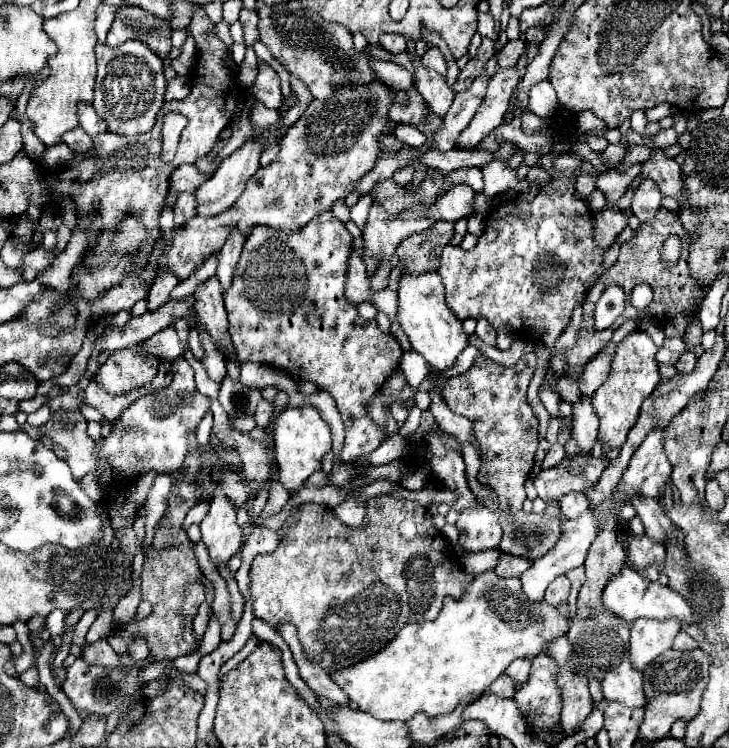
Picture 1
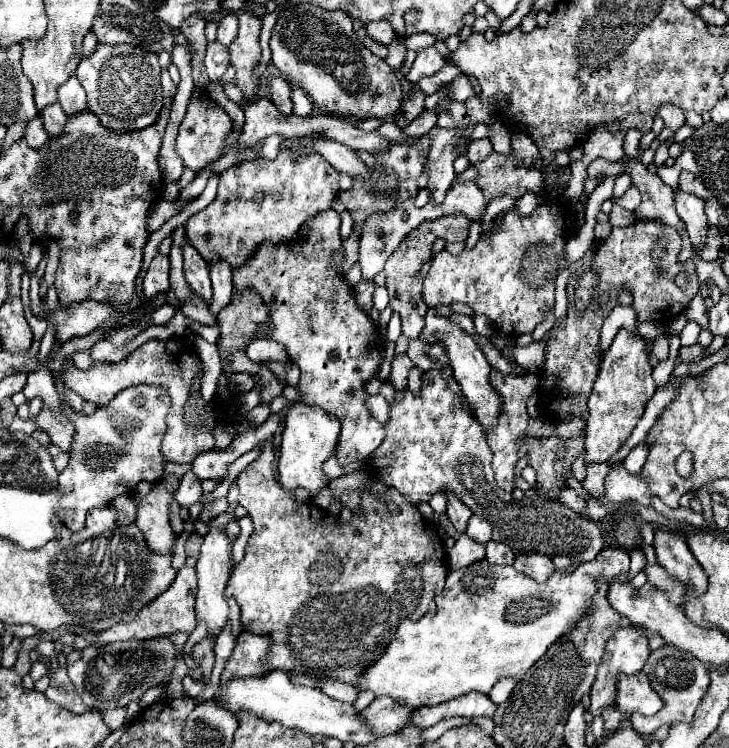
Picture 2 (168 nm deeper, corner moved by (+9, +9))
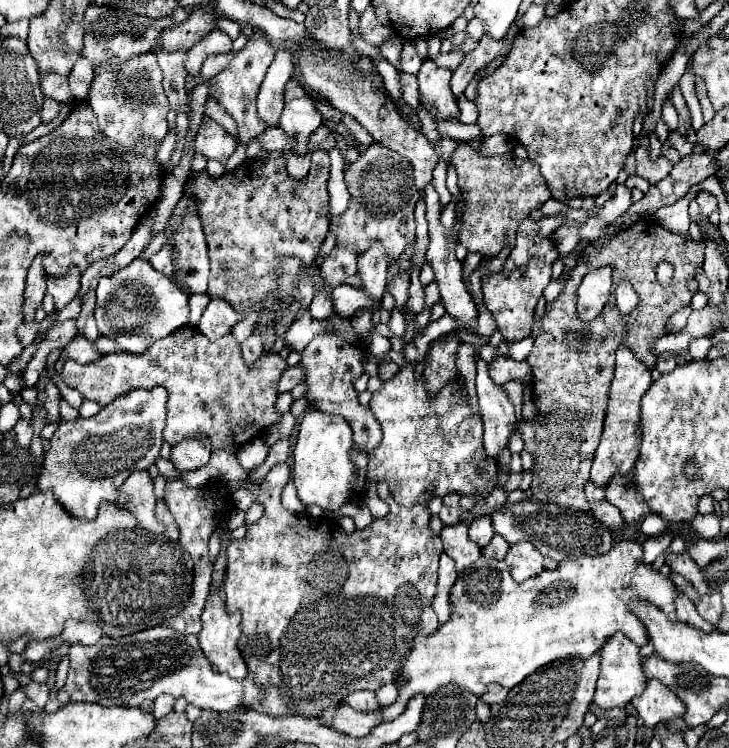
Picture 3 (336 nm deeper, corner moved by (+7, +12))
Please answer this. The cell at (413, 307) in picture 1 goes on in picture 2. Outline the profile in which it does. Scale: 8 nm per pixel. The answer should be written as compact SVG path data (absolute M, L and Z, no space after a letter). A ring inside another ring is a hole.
M433 307L427 309L425 327L423 327L419 339L421 339L421 341L427 341L429 337L435 337L435 341L445 347L445 353L447 353L447 357L449 357L449 365L453 367L453 375L455 375L455 379L457 379L457 383L459 383L465 399L469 399L469 403L473 405L473 411L475 411L475 417L479 419L479 423L481 423L483 427L495 425L497 415L499 415L499 411L501 411L501 399L499 399L499 395L497 395L497 393L491 389L491 385L489 385L491 365L487 363L481 347L479 347L479 345L475 343L475 339L473 339L469 333L465 333L457 323L453 323L453 321L447 319L447 317L437 315Z

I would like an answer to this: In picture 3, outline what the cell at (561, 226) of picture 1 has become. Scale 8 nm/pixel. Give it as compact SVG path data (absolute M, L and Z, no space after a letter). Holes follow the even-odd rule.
M537 240L533 244L533 248L529 250L527 266L523 266L521 270L517 270L509 278L503 272L499 272L499 274L493 274L491 278L481 282L485 306L491 312L493 320L497 324L497 330L503 334L503 338L507 342L517 342L517 340L523 340L525 336L531 334L533 312L535 312L537 300L541 298L547 284L551 282L551 266L557 258L559 258L559 252L555 250L551 240Z

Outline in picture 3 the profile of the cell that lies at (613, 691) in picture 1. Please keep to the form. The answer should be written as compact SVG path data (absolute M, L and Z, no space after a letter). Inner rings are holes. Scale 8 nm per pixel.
M647 680L645 692L635 696L631 702L649 728L663 720L681 718L685 712L685 704L679 700L679 696L675 696L675 692L671 692L671 688L663 686L659 680Z

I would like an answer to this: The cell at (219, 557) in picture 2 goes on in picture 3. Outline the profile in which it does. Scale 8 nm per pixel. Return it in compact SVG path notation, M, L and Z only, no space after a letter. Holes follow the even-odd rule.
M211 592L209 598L207 598L207 604L205 604L205 610L203 610L203 628L199 632L199 644L201 644L201 650L205 652L205 656L209 658L209 662L217 668L217 672L227 672L229 676L241 680L243 676L247 676L247 666L243 662L243 658L239 656L239 648L237 648L237 642L239 642L239 636L241 636L241 614L235 612L235 614L229 614L225 610L225 602L223 602L223 594L221 592Z

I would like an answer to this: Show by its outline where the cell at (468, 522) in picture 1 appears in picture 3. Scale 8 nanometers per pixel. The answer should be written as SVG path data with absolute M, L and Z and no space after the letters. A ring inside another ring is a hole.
M489 516L475 518L475 520L469 524L469 540L475 542L475 544L479 544L481 548L487 546L493 536L495 536L495 532L493 532L491 518L489 518Z

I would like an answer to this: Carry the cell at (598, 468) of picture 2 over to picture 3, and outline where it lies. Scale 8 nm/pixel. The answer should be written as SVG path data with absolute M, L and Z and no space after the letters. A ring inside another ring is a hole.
M615 476L605 488L607 502L617 506L625 518L625 522L637 522L651 514L651 508L639 494L635 486L631 486L631 476Z

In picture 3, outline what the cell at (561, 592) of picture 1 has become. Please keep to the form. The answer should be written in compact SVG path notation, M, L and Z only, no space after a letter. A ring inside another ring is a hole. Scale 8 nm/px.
M517 542L505 554L505 564L515 582L523 582L543 570L543 554L531 542Z

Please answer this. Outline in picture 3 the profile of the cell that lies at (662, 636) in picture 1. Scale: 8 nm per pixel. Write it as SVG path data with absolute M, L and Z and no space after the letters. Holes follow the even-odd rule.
M617 632L601 648L601 672L599 672L599 680L597 680L595 704L603 710L625 708L635 696L639 696L645 690L645 686L647 686L647 678L645 678L643 668L641 668L639 646L633 644L625 634Z

